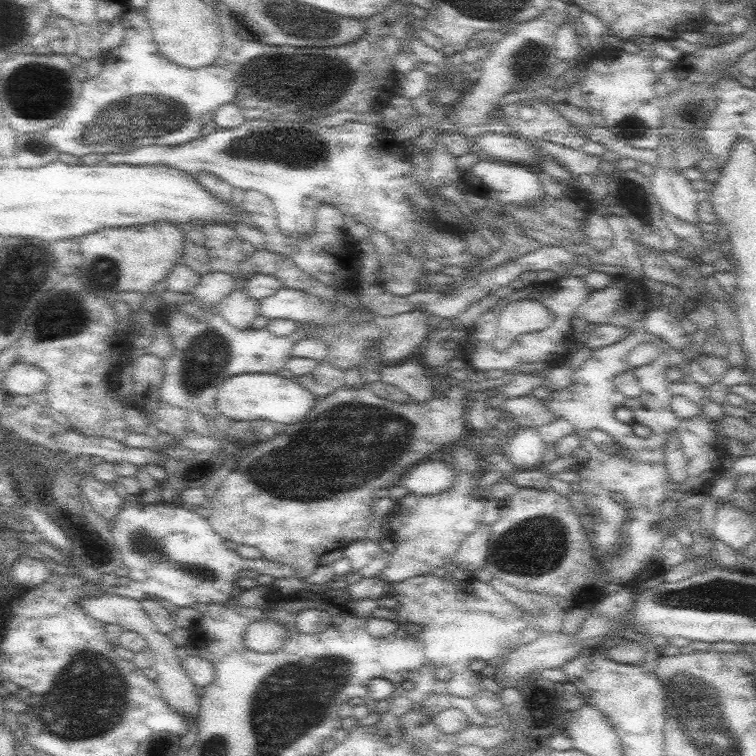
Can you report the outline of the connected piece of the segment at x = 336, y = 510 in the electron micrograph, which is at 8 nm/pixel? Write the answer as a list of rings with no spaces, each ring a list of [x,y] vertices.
[[[368,383],[350,388],[342,385],[332,394],[317,399],[316,406],[302,421],[286,425],[288,428],[276,438],[261,438],[253,449],[243,453],[242,460],[237,461],[209,499],[207,520],[232,546],[258,546],[264,559],[296,567],[296,576],[306,580],[314,574],[327,552],[367,538],[374,515],[370,507],[377,499],[378,488],[400,484],[406,470],[428,460],[432,452],[454,449],[464,428],[471,424],[466,413],[470,399],[475,397],[460,383],[443,388],[442,398],[435,396],[426,402],[399,403],[381,399]]]

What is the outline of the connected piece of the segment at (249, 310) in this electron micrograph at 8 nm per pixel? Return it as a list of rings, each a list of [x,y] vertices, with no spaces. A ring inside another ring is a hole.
[[[244,289],[234,290],[216,309],[232,326],[238,330],[246,330],[258,315],[260,301],[248,296]]]

